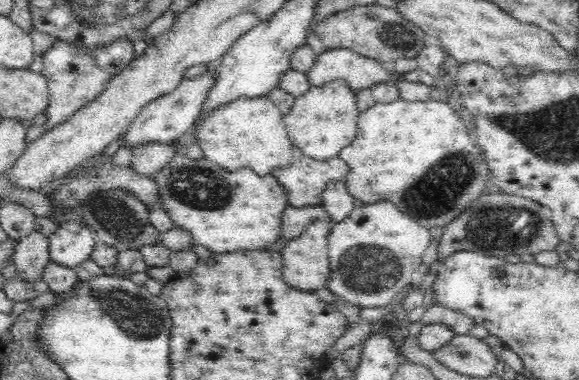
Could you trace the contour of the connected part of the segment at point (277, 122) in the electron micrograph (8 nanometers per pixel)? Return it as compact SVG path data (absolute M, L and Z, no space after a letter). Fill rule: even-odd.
M267 95L260 98L240 96L238 100L216 108L208 118L199 118L194 136L206 159L228 172L251 168L264 176L272 170L292 164L292 146L282 112Z

